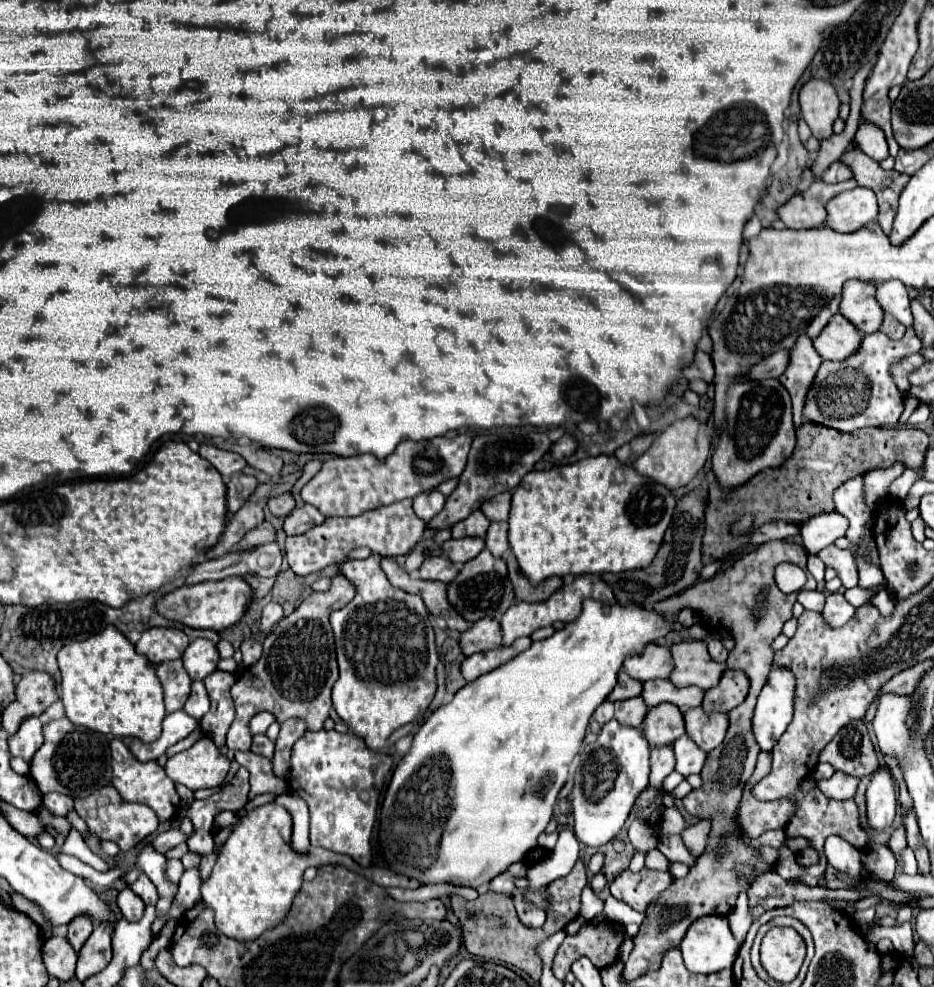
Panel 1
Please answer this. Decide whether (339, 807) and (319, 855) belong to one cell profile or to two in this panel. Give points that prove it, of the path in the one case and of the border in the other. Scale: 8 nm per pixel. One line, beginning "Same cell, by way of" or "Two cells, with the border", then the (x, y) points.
Two cells, with the border (311, 845), (313, 847), (325, 848), (338, 854), (345, 854), (362, 868), (374, 866)

